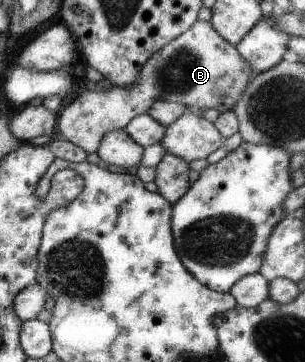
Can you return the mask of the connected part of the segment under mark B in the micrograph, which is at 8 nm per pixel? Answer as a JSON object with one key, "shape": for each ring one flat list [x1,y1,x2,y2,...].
{"shape":[[197,19,186,31,153,51,131,84,97,90,80,86,57,113,56,129,87,154,94,153,104,134,123,129,133,117,146,114,154,102,176,102,196,112,231,110,254,75,234,44,222,38,210,21]]}

